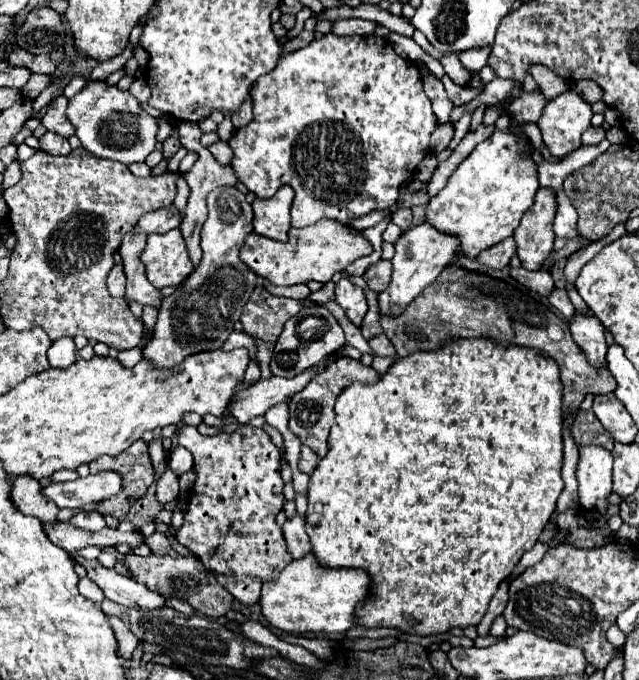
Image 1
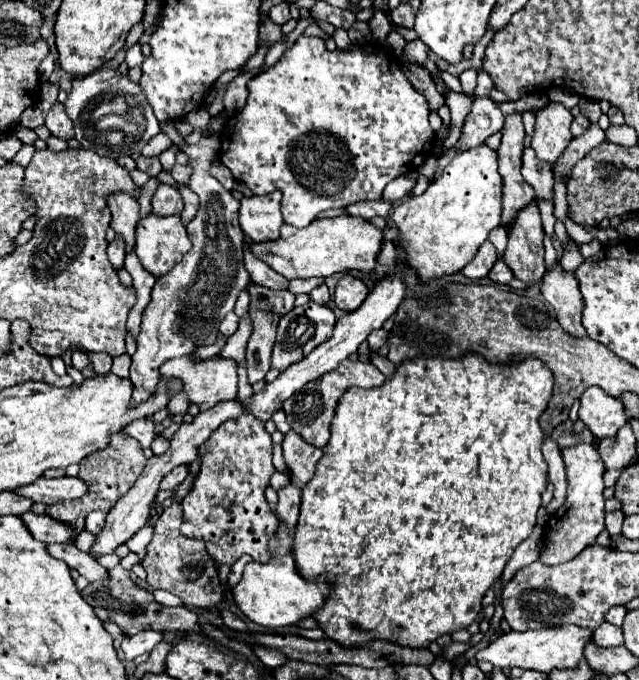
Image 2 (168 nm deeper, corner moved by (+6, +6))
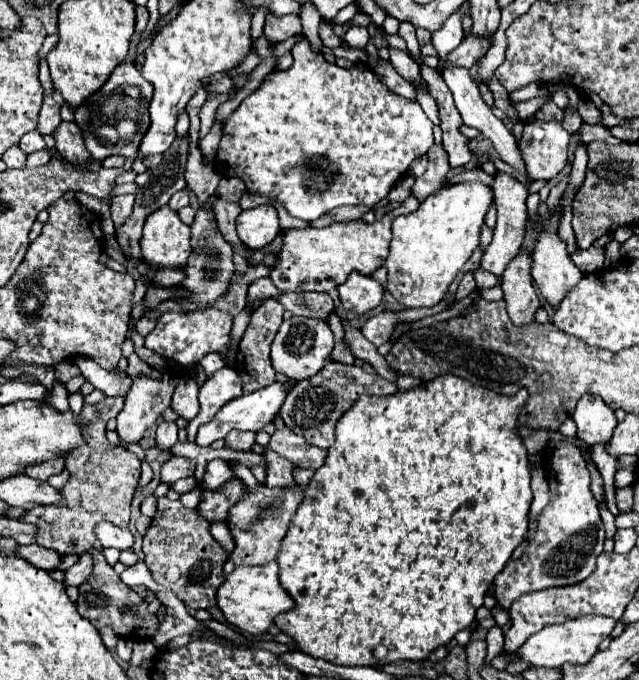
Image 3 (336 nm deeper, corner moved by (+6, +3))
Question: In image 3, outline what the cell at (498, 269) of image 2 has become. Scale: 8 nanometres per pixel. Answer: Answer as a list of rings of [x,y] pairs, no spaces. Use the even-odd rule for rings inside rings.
[[[482,268],[474,270],[474,278],[476,278],[476,286],[478,286],[480,290],[482,290],[482,288],[492,288],[492,286],[496,286],[496,284],[500,282],[500,278],[494,278],[494,274],[490,274],[490,272],[482,270]]]

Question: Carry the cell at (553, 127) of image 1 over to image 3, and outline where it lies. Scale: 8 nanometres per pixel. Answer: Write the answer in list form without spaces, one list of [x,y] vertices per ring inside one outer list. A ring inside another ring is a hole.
[[[534,120],[532,124],[526,124],[518,146],[528,176],[532,180],[556,178],[566,166],[568,142],[570,134],[556,120]]]

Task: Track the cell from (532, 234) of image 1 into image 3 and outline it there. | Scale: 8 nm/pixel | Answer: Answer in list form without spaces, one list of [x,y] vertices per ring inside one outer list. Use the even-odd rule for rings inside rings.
[[[528,252],[518,254],[504,270],[502,292],[508,316],[514,326],[528,326],[534,322],[536,310],[540,308],[540,298],[532,286]]]

